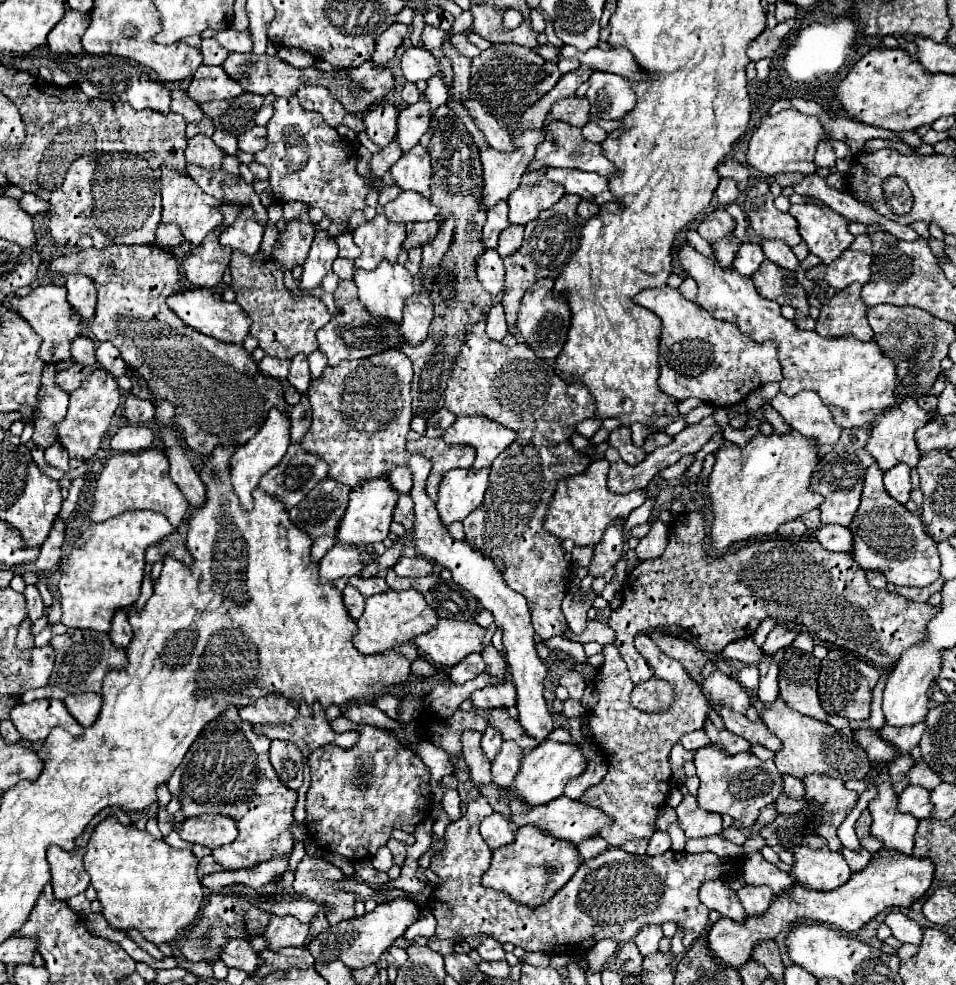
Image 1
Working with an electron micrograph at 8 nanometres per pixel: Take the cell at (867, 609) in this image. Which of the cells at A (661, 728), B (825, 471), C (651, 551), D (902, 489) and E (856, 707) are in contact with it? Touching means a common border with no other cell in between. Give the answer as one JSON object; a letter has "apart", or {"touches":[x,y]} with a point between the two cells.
{"A":{"touches":[643,655]},"B":"apart","C":{"touches":[665,547]},"D":"apart","E":{"touches":[859,656]}}

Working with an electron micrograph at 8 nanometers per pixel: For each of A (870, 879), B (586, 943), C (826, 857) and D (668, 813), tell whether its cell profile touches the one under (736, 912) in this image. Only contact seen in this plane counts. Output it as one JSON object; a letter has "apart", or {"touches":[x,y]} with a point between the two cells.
{"A":{"touches":[734,919]},"B":{"touches":[701,886]},"C":"apart","D":"apart"}

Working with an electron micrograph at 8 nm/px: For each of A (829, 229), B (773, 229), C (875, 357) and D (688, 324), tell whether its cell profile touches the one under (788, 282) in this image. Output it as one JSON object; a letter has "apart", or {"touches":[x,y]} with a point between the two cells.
{"A":"apart","B":"apart","C":{"touches":[761,294]},"D":"apart"}

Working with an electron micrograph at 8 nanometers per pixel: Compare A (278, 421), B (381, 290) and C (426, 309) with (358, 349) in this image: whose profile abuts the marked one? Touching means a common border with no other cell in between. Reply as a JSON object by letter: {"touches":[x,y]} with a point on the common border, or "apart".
{"A":"apart","B":{"touches":[369,310]},"C":{"touches":[403,334]}}

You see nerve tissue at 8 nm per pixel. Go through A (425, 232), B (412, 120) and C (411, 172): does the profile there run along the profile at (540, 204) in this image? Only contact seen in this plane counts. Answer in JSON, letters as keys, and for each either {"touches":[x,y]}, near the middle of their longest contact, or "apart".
{"A":"apart","B":"apart","C":"apart"}

